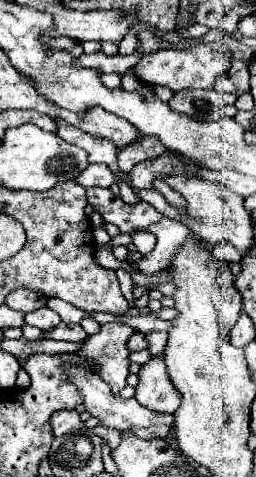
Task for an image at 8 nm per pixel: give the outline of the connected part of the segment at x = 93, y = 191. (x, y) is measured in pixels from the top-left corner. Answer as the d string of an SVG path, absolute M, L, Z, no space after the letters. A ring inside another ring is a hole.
M89 188L87 202L101 214L105 222L119 226L121 232L131 232L135 228L149 228L151 224L161 220L161 214L153 210L147 202L127 204L119 196L115 196L109 188Z

